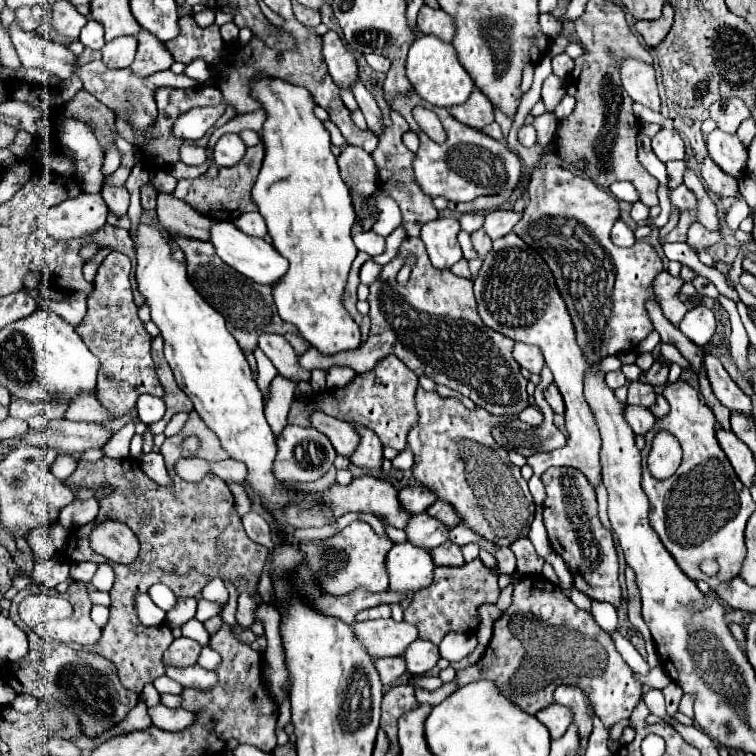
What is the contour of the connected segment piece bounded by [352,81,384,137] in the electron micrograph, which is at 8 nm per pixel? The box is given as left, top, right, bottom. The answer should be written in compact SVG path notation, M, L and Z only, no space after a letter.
M358 81L358 83L352 87L352 93L354 93L354 97L356 97L358 105L360 105L360 111L362 111L364 117L366 117L368 129L370 129L376 137L380 137L380 135L384 133L384 123L382 123L382 113L380 113L380 109L378 109L374 97L370 95L370 91L364 87L362 81Z

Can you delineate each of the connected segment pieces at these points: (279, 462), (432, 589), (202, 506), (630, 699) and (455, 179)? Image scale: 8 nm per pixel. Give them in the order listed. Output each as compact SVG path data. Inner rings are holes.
M286 425L278 435L278 455L274 463L274 473L280 481L286 481L286 483L316 481L328 473L330 465L334 463L334 457L336 457L336 451L324 433L316 431L314 427Z
M496 545L496 561L498 561L496 571L484 567L480 559L474 559L472 563L466 563L462 567L436 567L434 581L430 583L430 587L424 587L422 591L414 593L404 613L404 621L414 623L420 631L420 639L428 639L434 645L438 645L448 631L462 631L462 633L476 631L480 623L478 609L486 603L494 603L500 595L496 573L516 569L516 557L508 547Z
M102 457L98 463L78 463L76 471L66 479L70 481L70 489L78 487L94 491L100 503L100 513L94 523L78 527L70 533L66 545L66 559L70 561L94 561L98 557L92 547L88 535L92 529L106 521L114 519L126 523L140 541L140 555L132 565L114 567L116 581L110 591L112 607L110 619L102 627L102 637L84 649L102 655L112 661L118 669L120 683L140 693L146 683L164 675L162 655L174 640L172 631L166 624L157 627L147 627L140 623L134 607L134 599L140 593L148 593L154 583L166 583L176 597L196 597L208 581L220 577L222 581L230 581L238 589L238 581L246 581L248 595L256 595L256 587L260 581L260 573L268 555L268 549L254 543L234 509L234 495L228 485L220 481L216 475L208 475L200 483L182 481L172 463L166 463L168 475L172 479L170 487L162 487L152 481L140 467L140 461L134 457L128 459L106 459ZM108 483L110 493L102 493L102 485ZM224 545L226 553L218 553L218 547Z
M542 573L522 575L520 581L514 583L514 603L494 623L494 635L492 635L492 641L484 657L476 665L456 673L456 681L460 687L472 681L480 681L480 679L494 681L506 697L510 697L516 705L520 705L526 713L532 713L532 715L554 703L554 689L558 685L564 685L564 683L576 685L588 695L590 703L594 705L596 715L602 719L608 731L620 719L628 719L632 715L632 709L642 701L642 695L644 695L642 683L634 677L634 671L620 657L618 649L614 647L612 637L598 627L592 613L576 607L562 593L562 589L550 583Z
M416 93L410 95L410 99L402 99L402 95L398 95L398 99L388 99L388 103L402 113L402 117L408 121L410 129L414 133L418 133L420 137L420 149L416 153L414 159L414 175L418 185L422 187L422 191L426 191L426 195L430 197L444 197L448 201L474 201L476 197L482 195L498 195L500 191L514 191L522 179L522 161L516 153L512 153L504 143L488 137L486 133L466 127L464 123L458 123L448 109L438 109L428 105L428 109L436 111L436 115L440 117L444 131L446 131L446 141L434 143L414 121L412 117L412 109L416 105L426 107L426 101Z

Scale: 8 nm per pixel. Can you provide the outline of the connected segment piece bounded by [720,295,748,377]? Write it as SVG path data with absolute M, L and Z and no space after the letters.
M720 295L720 303L722 307L729 313L731 323L730 333L730 353L732 359L736 361L736 367L740 369L740 373L744 373L746 377L746 351L748 351L748 337L744 331L744 325L741 321L740 315L737 310L736 303L724 295Z

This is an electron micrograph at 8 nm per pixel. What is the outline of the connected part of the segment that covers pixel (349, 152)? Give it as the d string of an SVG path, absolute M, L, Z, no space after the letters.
M346 147L338 157L340 175L350 189L358 189L364 195L372 195L378 187L378 171L374 159L362 147Z

